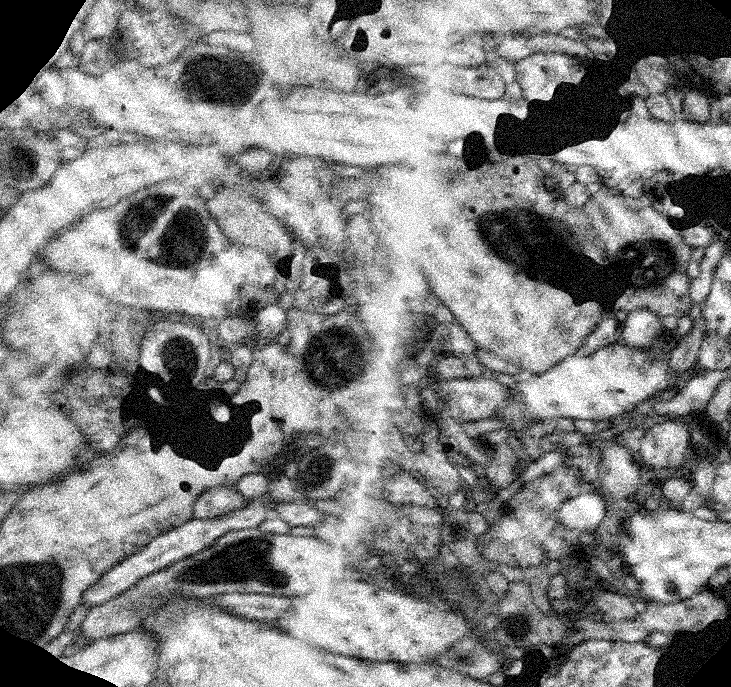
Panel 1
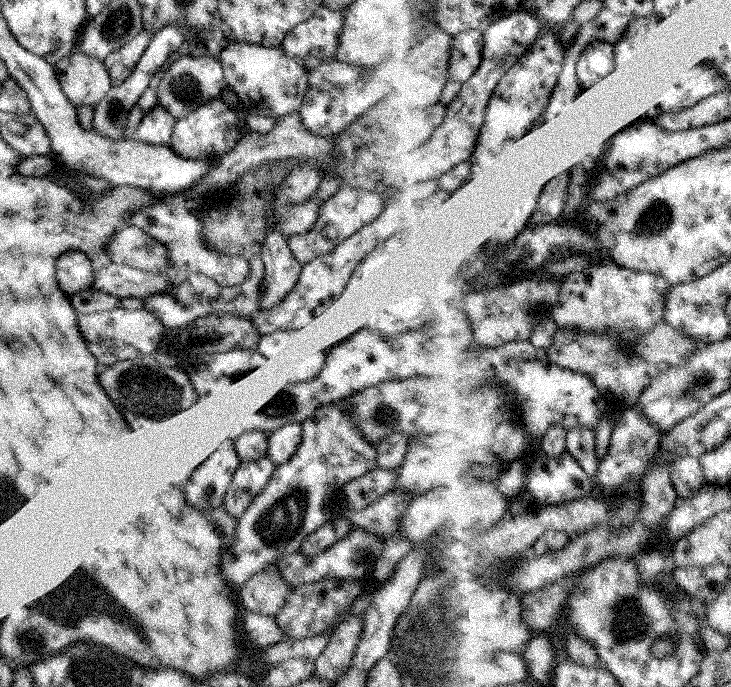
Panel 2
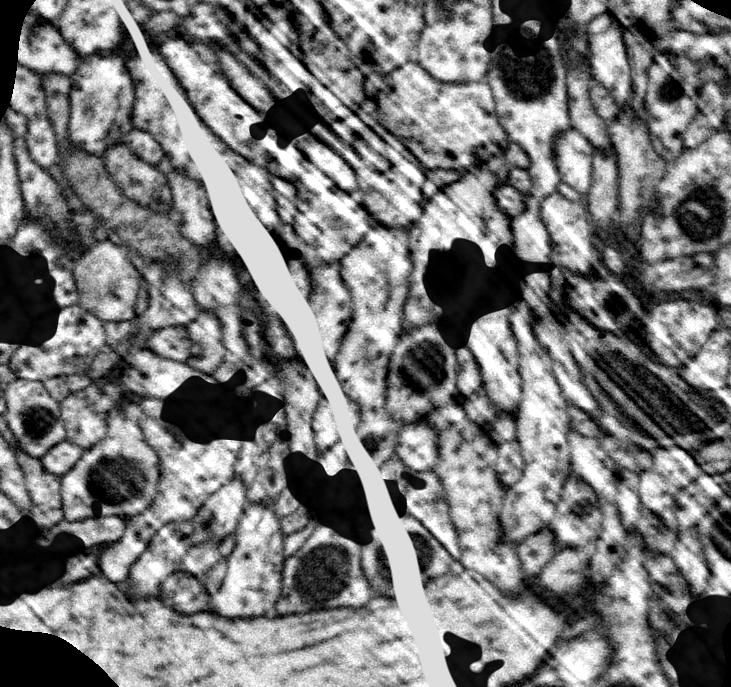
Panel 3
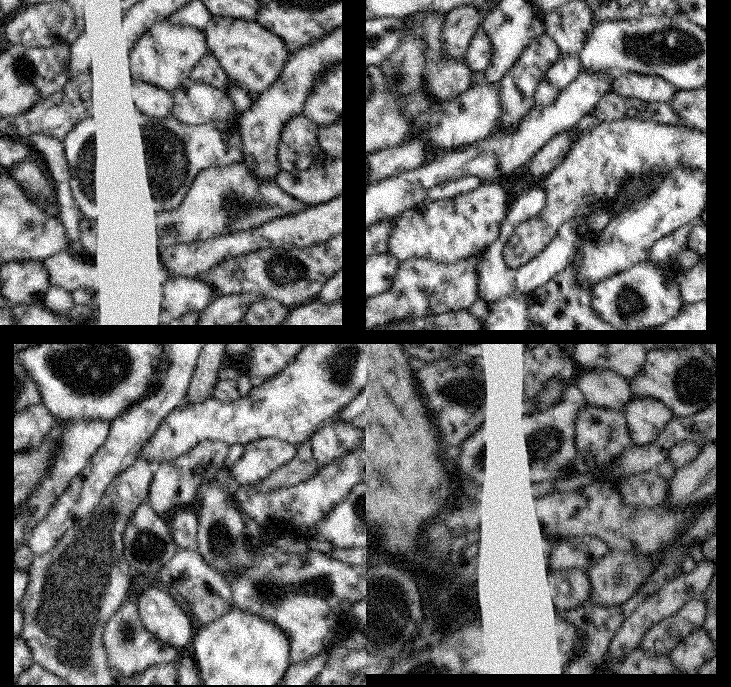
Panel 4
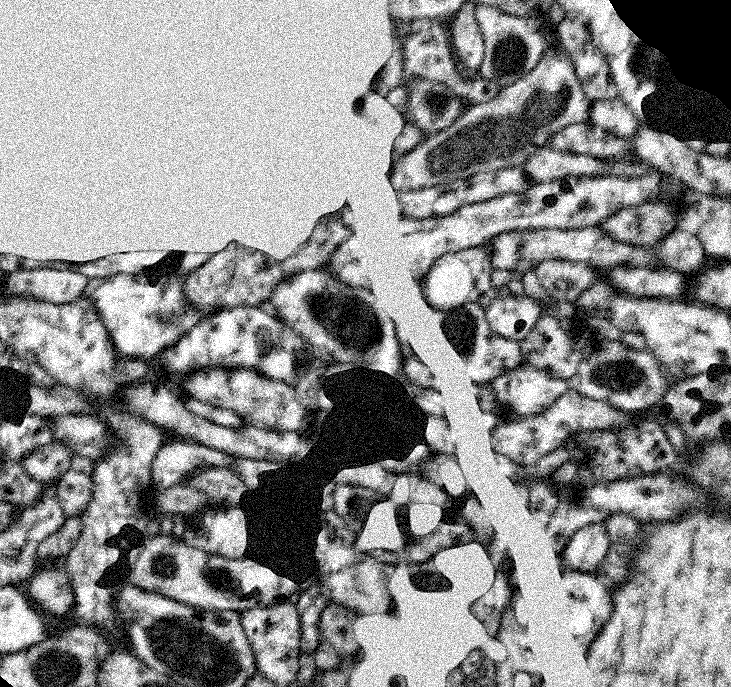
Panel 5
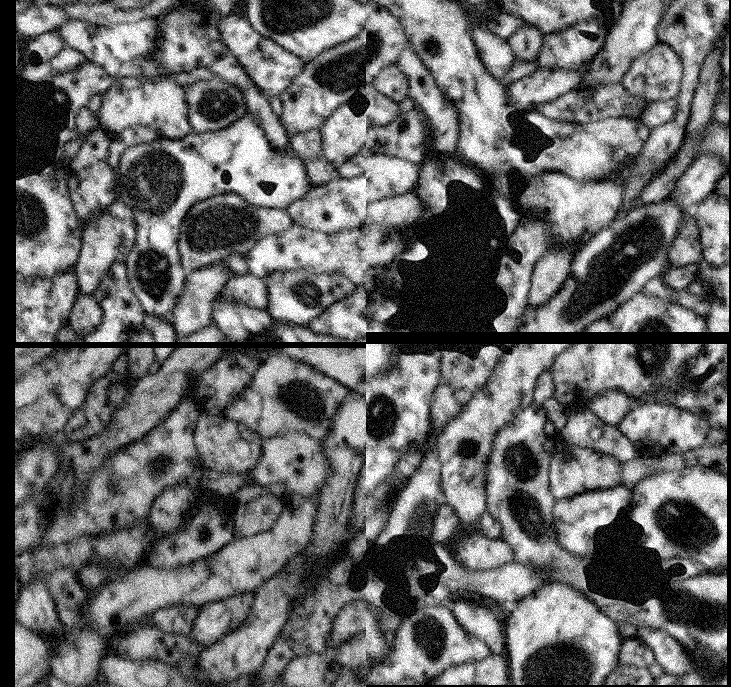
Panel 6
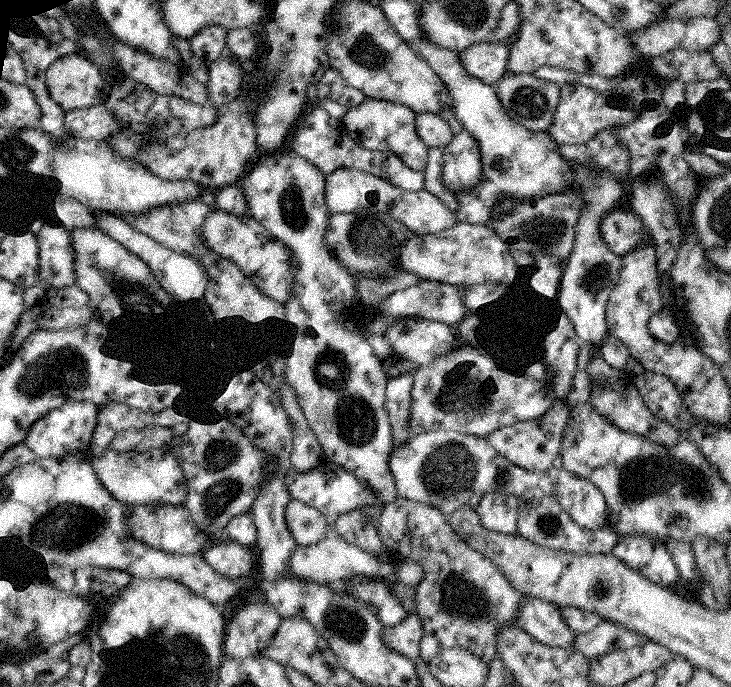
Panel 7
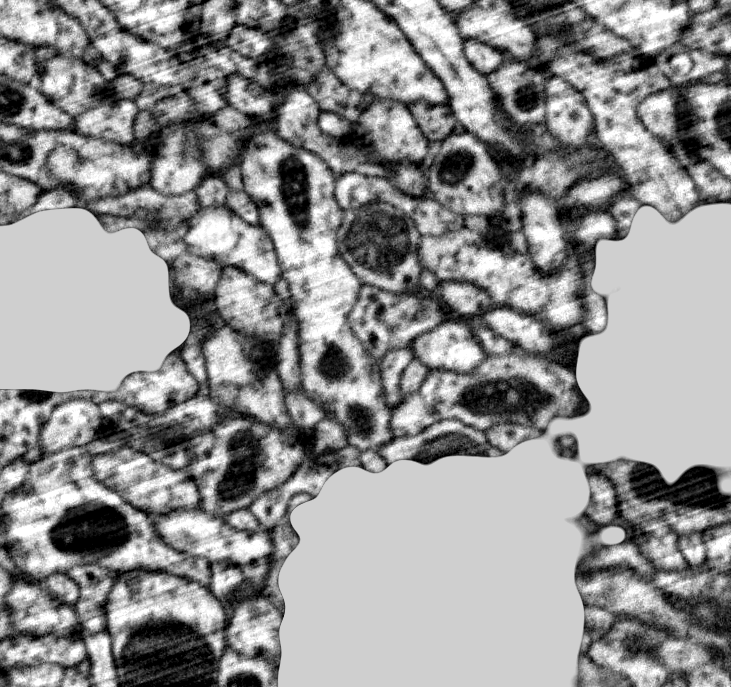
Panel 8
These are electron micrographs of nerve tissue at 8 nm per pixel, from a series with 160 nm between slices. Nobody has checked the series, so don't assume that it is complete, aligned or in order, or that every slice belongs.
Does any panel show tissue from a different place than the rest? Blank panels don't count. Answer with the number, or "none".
1

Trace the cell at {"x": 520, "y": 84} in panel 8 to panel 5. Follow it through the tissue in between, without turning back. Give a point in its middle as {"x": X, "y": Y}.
{"x": 338, "y": 625}

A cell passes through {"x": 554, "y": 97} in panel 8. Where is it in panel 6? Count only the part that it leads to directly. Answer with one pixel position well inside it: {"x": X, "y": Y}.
{"x": 163, "y": 106}

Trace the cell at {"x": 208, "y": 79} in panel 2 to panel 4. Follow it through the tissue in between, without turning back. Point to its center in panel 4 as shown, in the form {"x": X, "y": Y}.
{"x": 165, "y": 57}

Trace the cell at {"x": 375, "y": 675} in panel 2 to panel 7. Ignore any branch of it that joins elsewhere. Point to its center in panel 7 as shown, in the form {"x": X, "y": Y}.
{"x": 454, "y": 669}

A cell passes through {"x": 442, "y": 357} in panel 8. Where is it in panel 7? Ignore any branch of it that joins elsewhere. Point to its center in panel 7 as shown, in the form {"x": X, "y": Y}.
{"x": 416, "y": 341}

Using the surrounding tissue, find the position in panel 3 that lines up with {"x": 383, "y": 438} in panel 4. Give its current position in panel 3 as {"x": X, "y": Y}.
{"x": 322, "y": 685}

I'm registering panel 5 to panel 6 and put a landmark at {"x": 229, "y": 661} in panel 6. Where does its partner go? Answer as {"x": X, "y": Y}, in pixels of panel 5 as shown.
{"x": 682, "y": 189}

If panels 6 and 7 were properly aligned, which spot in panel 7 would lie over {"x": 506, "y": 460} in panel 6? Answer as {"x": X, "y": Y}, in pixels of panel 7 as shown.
{"x": 220, "y": 462}

